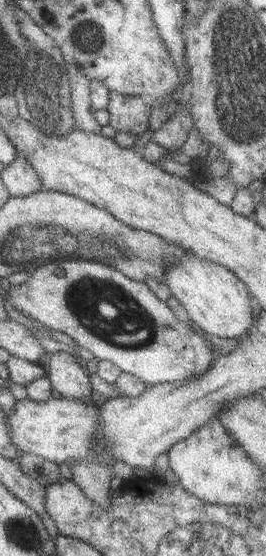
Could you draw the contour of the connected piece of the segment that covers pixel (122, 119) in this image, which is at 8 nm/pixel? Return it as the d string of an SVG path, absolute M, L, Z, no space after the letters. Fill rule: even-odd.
M110 92L108 110L110 125L118 131L133 132L143 135L149 127L148 115L152 103L141 96L123 96Z

